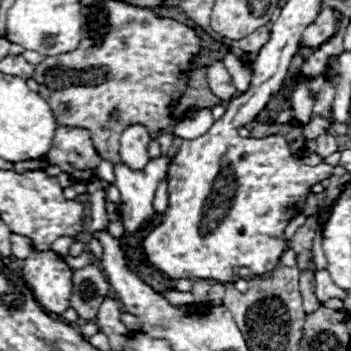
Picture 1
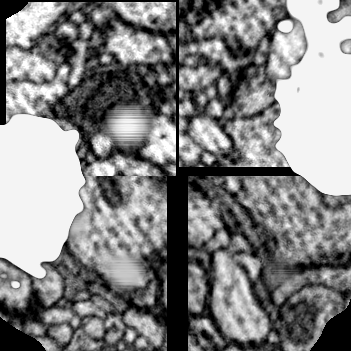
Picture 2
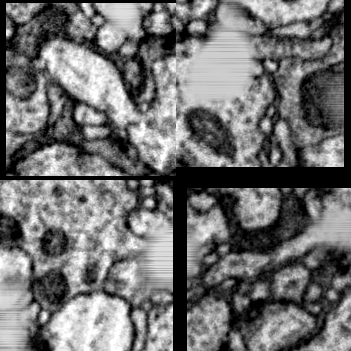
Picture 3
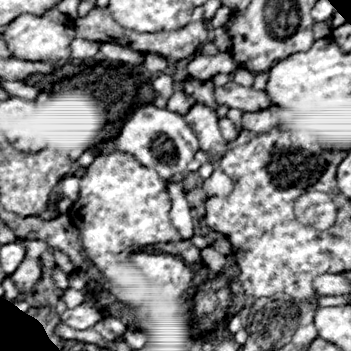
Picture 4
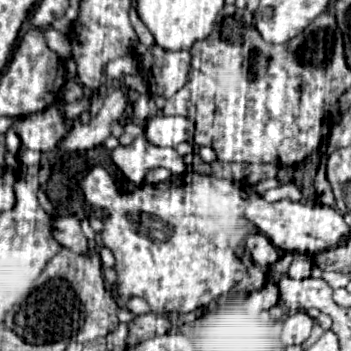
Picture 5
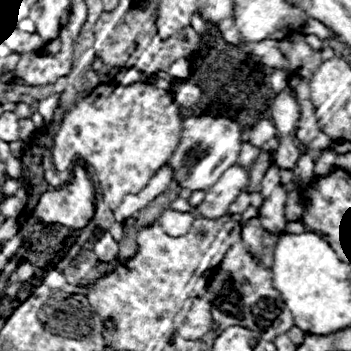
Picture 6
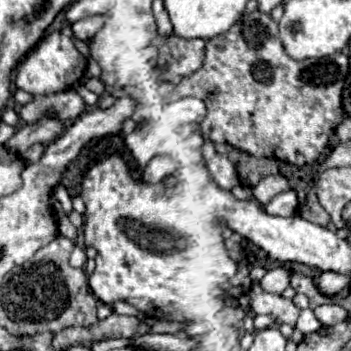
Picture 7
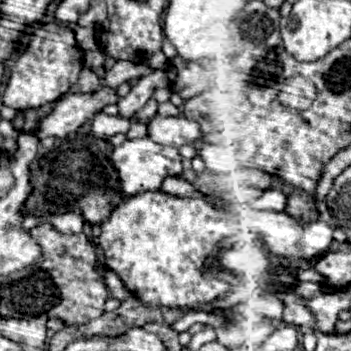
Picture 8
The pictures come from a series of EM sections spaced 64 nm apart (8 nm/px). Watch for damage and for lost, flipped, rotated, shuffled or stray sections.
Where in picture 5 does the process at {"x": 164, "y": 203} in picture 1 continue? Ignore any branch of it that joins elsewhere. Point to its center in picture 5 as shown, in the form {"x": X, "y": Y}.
{"x": 158, "y": 176}

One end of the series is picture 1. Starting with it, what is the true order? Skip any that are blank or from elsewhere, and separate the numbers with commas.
1, 7, 3, 5, 2, 8, 6, 4

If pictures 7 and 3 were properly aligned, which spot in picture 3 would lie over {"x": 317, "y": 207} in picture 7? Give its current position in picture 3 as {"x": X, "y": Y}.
{"x": 55, "y": 98}

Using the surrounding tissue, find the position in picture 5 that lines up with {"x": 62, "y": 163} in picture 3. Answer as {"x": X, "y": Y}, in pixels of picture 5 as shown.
{"x": 289, "y": 140}

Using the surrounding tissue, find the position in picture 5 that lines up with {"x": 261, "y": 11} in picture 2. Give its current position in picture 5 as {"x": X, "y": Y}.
{"x": 113, "y": 7}

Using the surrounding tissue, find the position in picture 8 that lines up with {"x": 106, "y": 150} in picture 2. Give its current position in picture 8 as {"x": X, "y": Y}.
{"x": 103, "y": 211}

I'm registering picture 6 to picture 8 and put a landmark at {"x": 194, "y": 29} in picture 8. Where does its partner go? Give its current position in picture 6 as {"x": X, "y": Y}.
{"x": 304, "y": 260}

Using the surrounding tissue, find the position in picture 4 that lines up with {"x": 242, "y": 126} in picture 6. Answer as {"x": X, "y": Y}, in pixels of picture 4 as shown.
{"x": 153, "y": 104}

